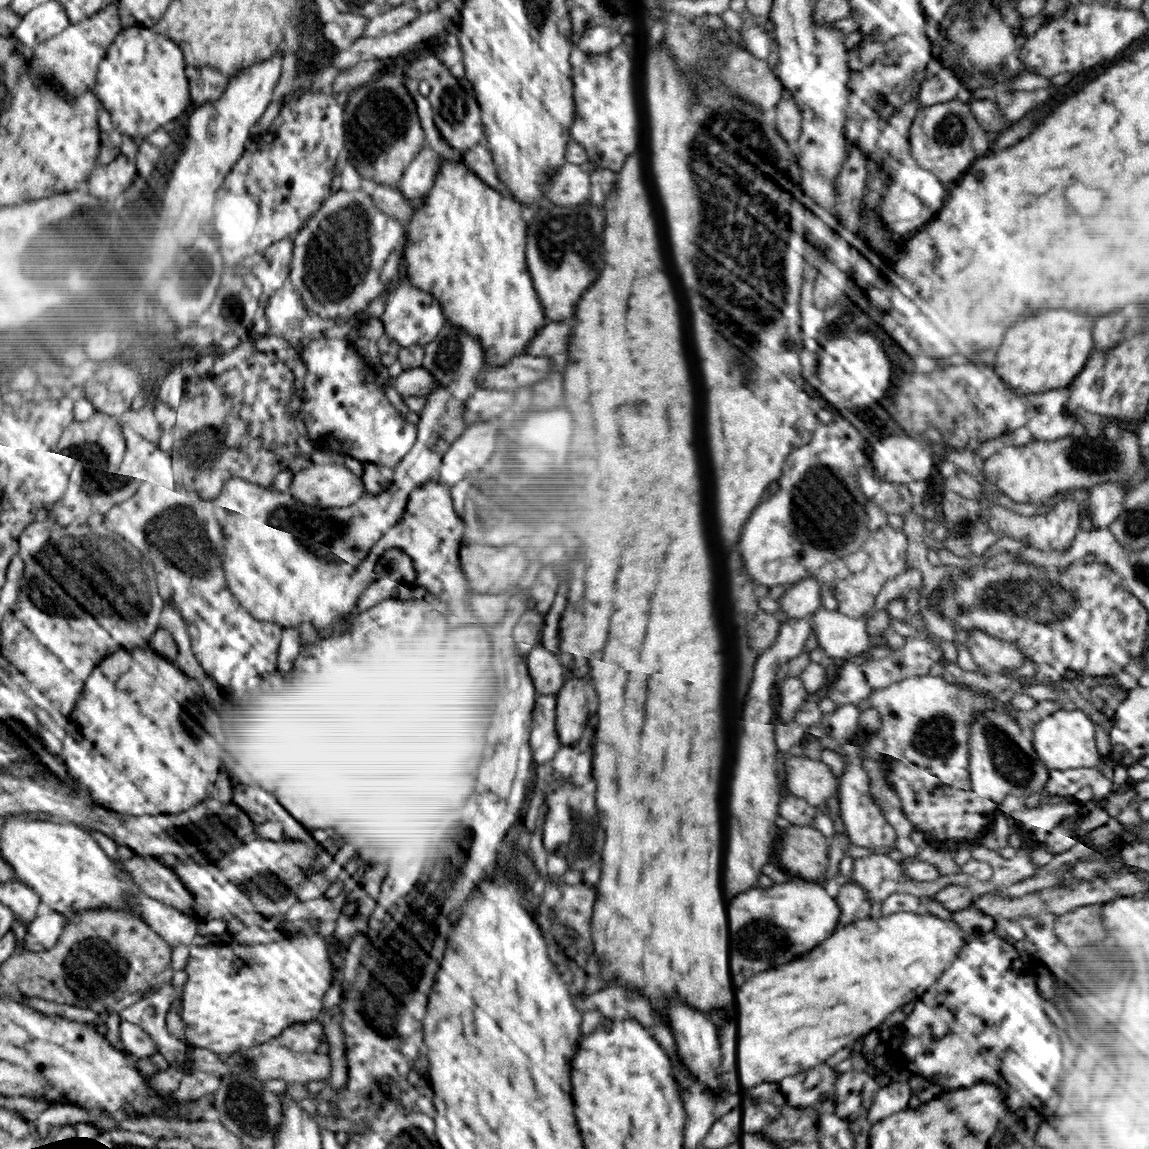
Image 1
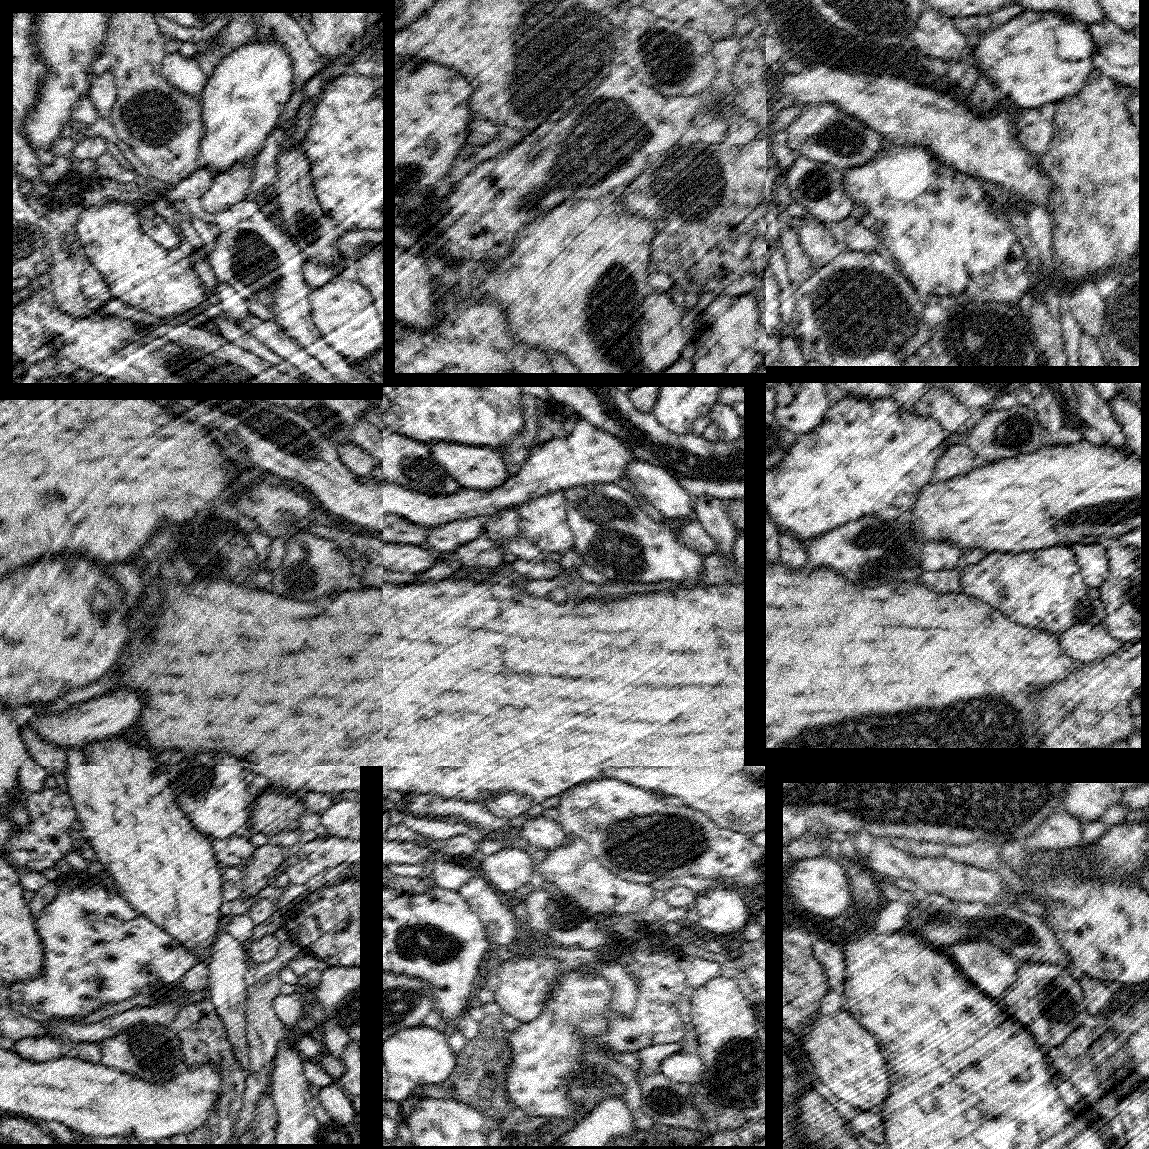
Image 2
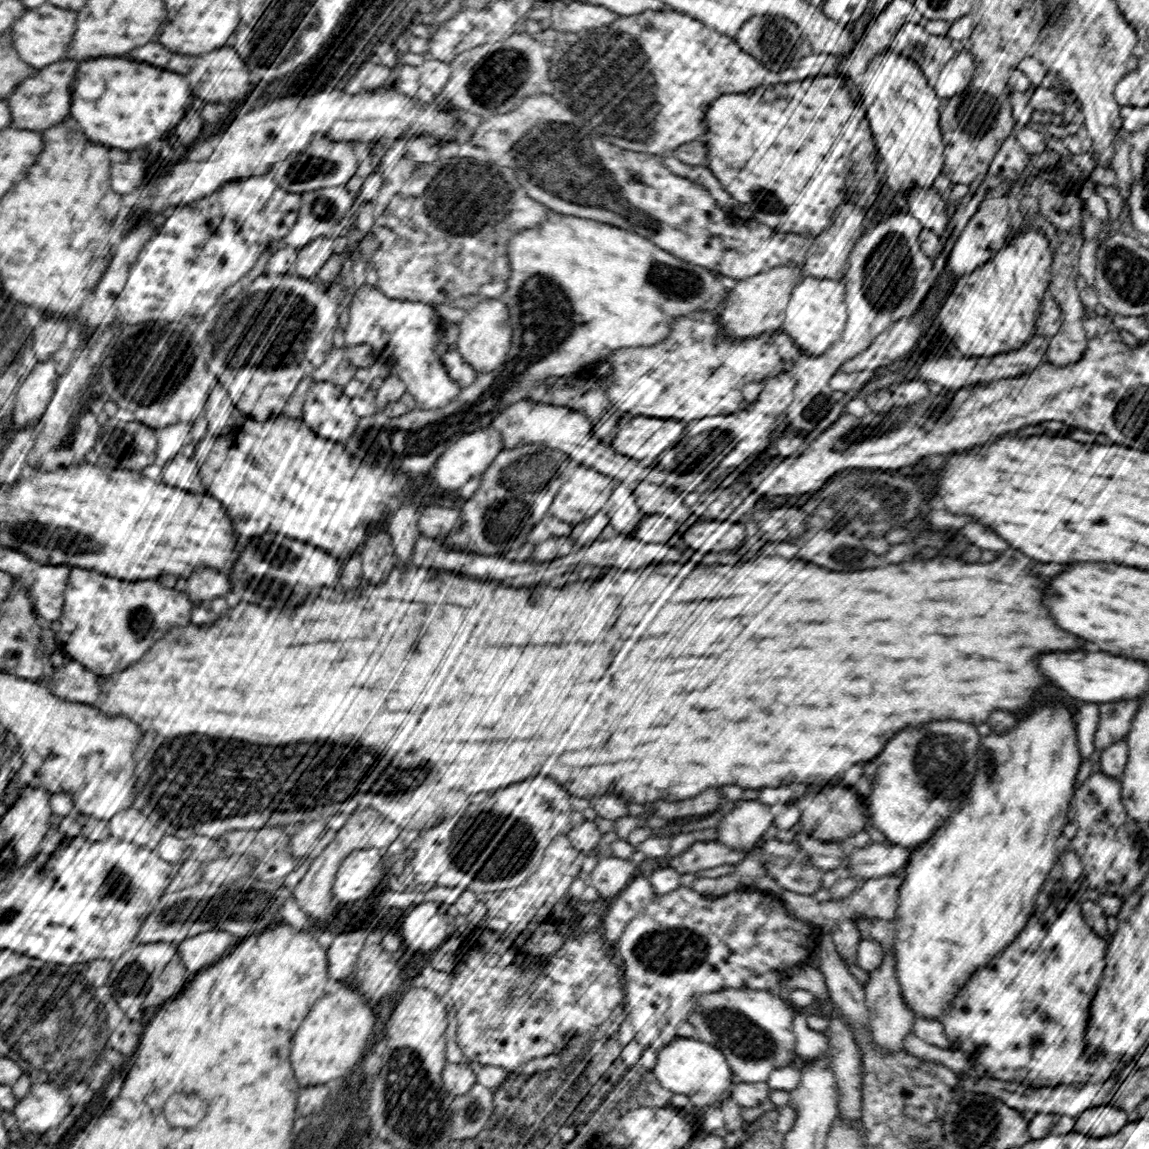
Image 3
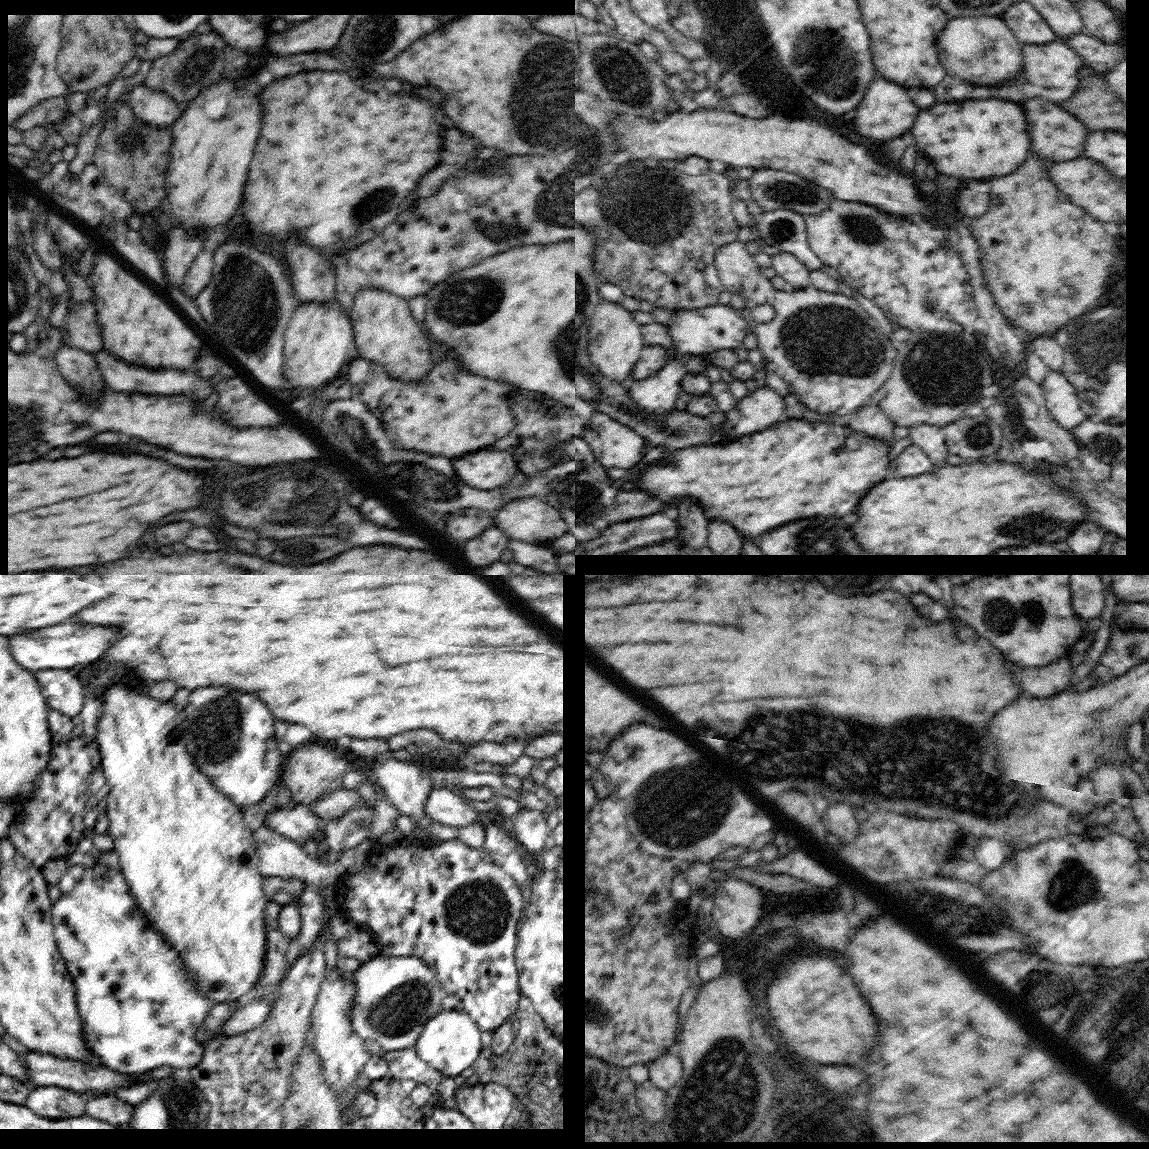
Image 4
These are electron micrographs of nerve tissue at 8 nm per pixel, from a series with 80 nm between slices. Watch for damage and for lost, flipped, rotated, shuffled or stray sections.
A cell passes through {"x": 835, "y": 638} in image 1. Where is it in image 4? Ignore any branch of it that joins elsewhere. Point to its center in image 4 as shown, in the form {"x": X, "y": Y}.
{"x": 530, "y": 828}

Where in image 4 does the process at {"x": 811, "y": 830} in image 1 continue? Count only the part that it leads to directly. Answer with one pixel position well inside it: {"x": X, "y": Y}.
{"x": 312, "y": 772}

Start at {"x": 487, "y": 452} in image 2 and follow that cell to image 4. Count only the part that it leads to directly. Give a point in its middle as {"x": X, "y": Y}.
{"x": 486, "y": 469}

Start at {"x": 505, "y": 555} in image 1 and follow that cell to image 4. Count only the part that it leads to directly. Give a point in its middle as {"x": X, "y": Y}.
{"x": 531, "y": 520}

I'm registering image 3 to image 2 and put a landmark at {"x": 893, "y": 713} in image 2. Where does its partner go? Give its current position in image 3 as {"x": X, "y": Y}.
{"x": 266, "y": 741}

